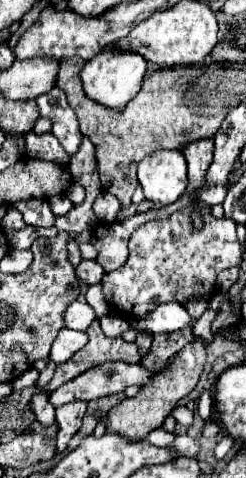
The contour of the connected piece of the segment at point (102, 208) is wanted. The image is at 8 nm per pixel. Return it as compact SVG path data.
M103 191L96 197L92 209L99 222L113 223L117 219L117 215L119 215L121 203L119 203L119 199L115 195Z

